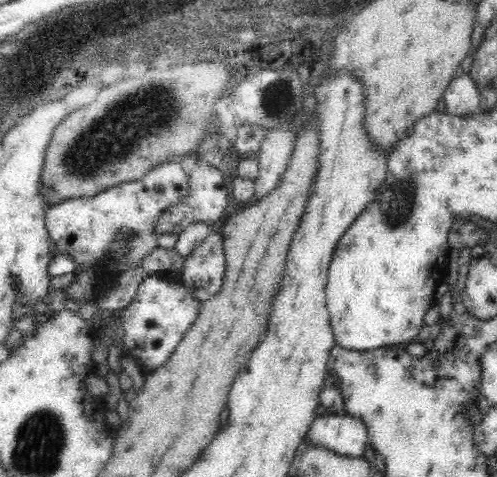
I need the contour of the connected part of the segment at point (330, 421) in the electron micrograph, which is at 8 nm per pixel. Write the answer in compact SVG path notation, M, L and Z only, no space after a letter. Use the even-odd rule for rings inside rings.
M326 413L310 424L305 440L312 447L324 447L336 456L358 460L364 457L368 435L358 417Z

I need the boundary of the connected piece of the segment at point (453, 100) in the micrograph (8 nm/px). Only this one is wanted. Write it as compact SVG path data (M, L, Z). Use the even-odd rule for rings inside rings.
M456 75L443 92L445 113L450 116L477 115L481 107L481 96L470 75Z

